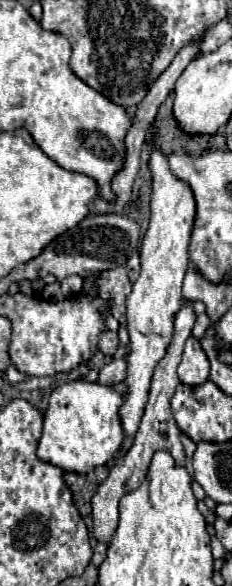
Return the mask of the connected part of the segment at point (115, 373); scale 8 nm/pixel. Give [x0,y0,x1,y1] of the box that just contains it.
[98,357,126,385]

